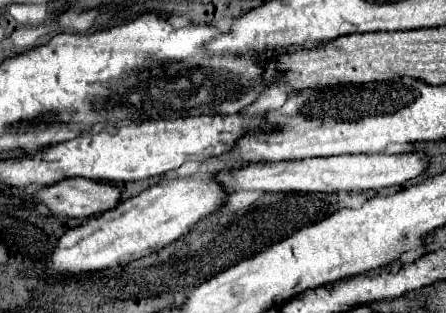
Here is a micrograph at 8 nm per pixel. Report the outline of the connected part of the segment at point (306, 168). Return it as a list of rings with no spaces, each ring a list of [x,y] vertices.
[[[423,152],[409,154],[359,154],[333,158],[307,158],[277,164],[251,164],[241,170],[221,172],[219,180],[229,192],[237,190],[267,190],[267,192],[361,192],[385,186],[403,186],[417,178],[427,168]]]

